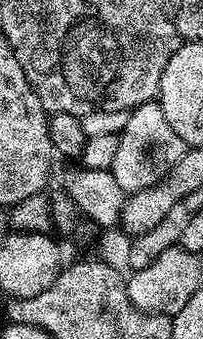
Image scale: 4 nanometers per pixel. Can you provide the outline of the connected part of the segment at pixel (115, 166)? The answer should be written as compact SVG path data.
M159 102L143 103L127 112L128 120L118 136L118 153L114 153L111 165L112 176L126 193L135 193L142 189L150 189L156 183L167 180L170 169L183 157L186 145L174 129L170 129L170 121L166 121L166 113L162 113Z

